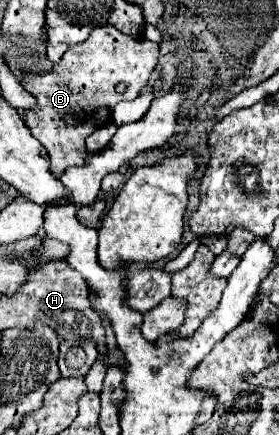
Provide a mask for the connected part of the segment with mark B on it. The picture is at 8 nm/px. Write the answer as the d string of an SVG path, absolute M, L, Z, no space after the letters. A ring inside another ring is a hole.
M103 26L93 30L85 42L71 46L59 64L53 64L49 72L21 74L23 88L37 100L37 104L25 112L23 120L31 128L33 136L47 148L51 174L55 178L59 178L69 166L85 164L85 158L89 154L85 146L87 136L109 122L115 104L123 100L135 100L139 96L157 64L157 56L159 44L145 38L131 38L113 26ZM119 82L125 82L129 86L127 92L117 92ZM89 106L97 106L91 116Z

